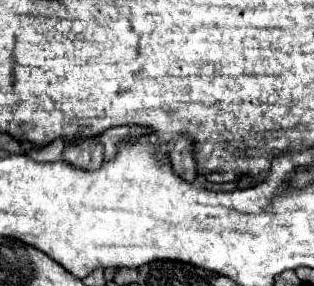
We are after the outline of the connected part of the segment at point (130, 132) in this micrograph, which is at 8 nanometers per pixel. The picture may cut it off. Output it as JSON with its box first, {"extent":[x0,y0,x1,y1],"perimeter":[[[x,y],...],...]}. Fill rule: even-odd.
{"extent":[98,126,152,162],"perimeter":[[[116,126],[116,128],[102,132],[98,136],[98,140],[104,144],[104,162],[114,158],[114,152],[118,152],[118,144],[122,144],[124,138],[132,140],[132,138],[138,138],[138,136],[148,136],[150,132],[152,130],[148,130],[144,126]]]}

